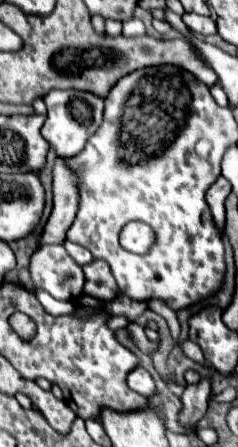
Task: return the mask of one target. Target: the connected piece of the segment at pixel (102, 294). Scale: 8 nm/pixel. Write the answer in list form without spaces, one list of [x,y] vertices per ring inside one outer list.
[[[94,260],[84,266],[84,294],[96,298],[96,300],[112,300],[120,290],[116,286],[116,280],[110,272],[110,266],[102,260]]]

